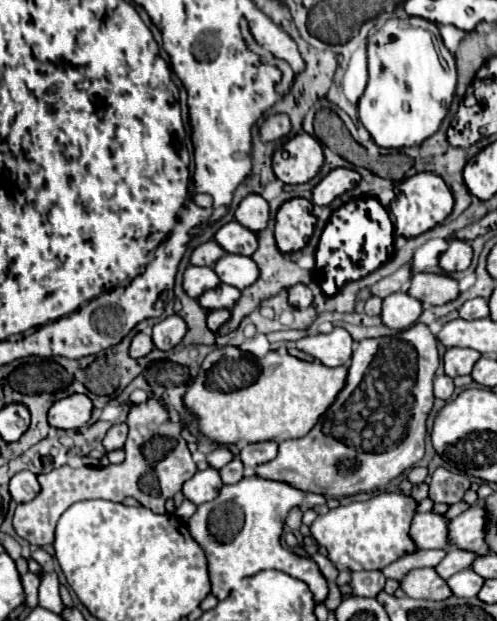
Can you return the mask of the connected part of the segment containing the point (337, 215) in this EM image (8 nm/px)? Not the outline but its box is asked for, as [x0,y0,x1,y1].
[313,198,394,296]

